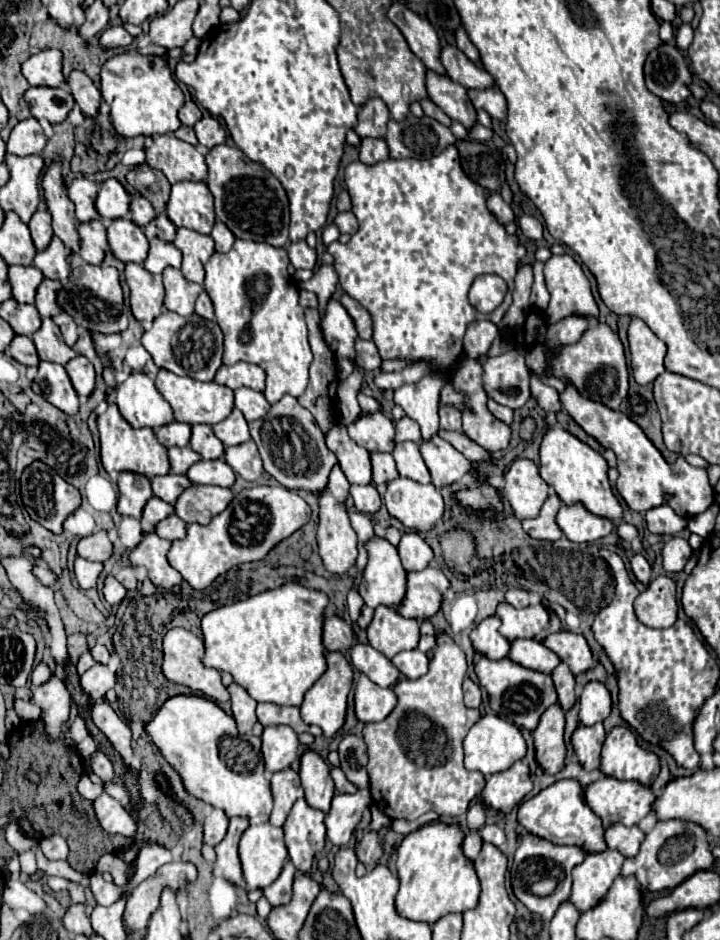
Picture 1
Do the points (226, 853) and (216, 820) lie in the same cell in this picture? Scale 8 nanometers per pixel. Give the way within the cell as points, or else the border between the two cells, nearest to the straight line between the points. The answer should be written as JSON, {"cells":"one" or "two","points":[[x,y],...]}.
{"cells":"two","points":[[212,849],[215,846],[217,846],[217,844],[219,844],[219,842],[221,842],[223,838],[225,838],[230,819]]}

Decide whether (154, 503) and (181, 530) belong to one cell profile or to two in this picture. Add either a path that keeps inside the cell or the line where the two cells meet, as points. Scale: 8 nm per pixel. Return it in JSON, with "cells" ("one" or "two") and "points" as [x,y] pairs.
{"cells":"two","points":[[154,533],[157,524],[160,524],[163,520],[165,520],[165,518],[168,518],[169,516],[171,516],[171,514],[175,513]]}

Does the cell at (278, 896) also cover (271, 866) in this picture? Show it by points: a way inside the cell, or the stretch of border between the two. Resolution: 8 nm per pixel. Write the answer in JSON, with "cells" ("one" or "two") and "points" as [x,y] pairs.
{"cells":"two","points":[[263,891],[277,880],[285,864],[289,861]]}

